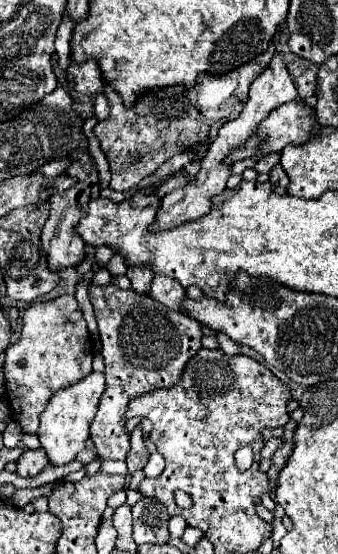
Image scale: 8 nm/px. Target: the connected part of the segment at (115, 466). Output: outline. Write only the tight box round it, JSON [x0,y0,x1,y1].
[101,459,127,475]

